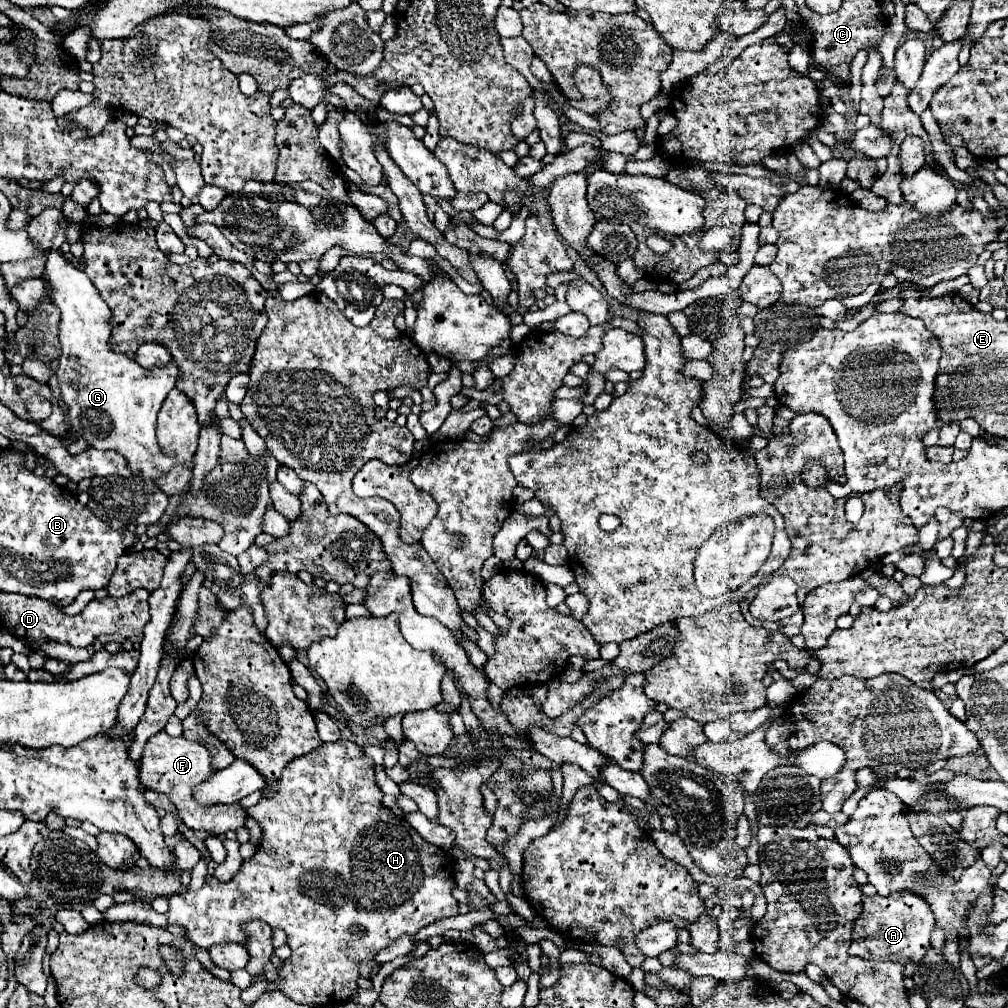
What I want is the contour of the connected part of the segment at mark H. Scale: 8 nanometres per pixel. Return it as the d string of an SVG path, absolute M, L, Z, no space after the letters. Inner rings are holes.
M350 740L322 744L312 754L294 758L284 768L276 794L262 796L256 806L248 808L248 814L260 822L264 840L232 880L220 882L208 876L202 890L170 896L170 908L164 914L158 914L152 904L140 898L114 904L102 912L104 920L162 928L180 924L186 928L186 936L202 948L230 942L246 944L248 934L244 924L248 920L262 920L288 934L292 956L282 962L278 970L280 980L260 980L242 992L246 1006L266 990L280 990L298 1004L326 1006L350 1000L352 992L358 988L358 962L374 960L380 950L388 948L404 934L416 936L420 928L458 914L458 902L452 896L452 856L426 842L406 820L382 806L382 792L374 780L374 762Z

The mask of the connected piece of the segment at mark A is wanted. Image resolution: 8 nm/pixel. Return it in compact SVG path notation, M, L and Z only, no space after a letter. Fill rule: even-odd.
M890 894L890 896L864 896L862 916L854 926L854 940L850 954L868 960L896 960L904 964L906 976L912 976L922 966L930 948L930 936L934 930L934 914L930 906L916 894Z

